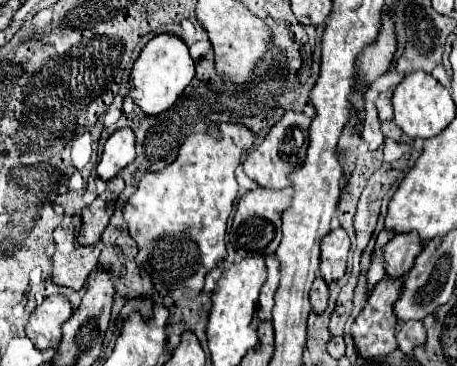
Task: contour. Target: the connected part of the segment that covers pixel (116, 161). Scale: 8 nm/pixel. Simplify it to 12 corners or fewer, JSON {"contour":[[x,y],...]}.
{"contour":[[132,128],[116,130],[96,166],[102,180],[134,162]]}

